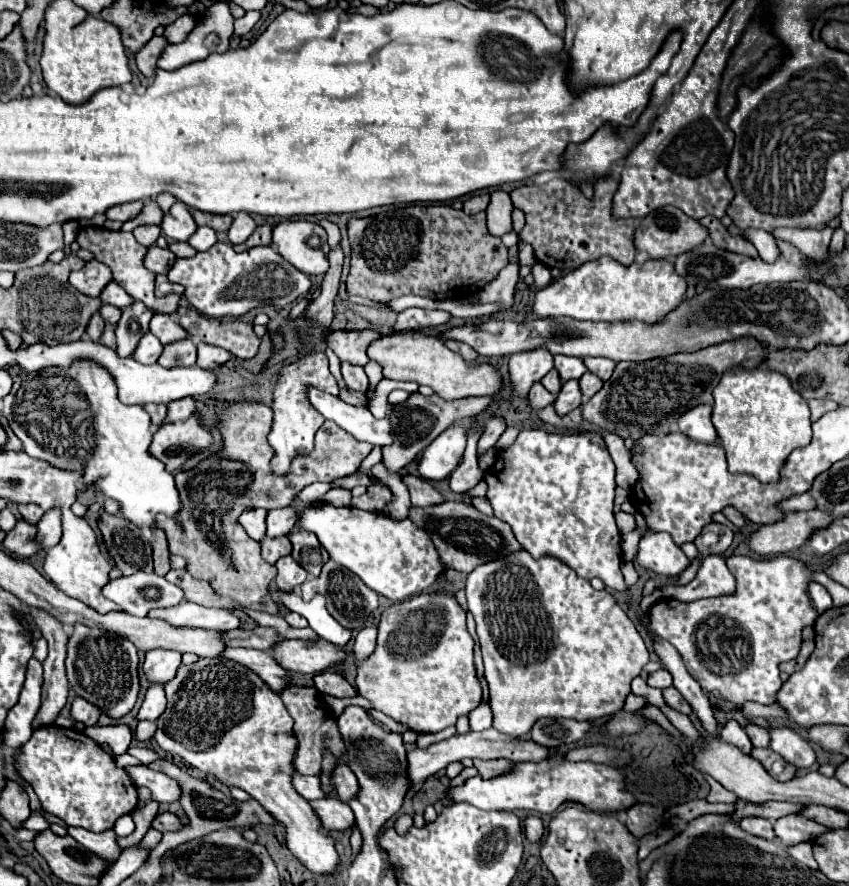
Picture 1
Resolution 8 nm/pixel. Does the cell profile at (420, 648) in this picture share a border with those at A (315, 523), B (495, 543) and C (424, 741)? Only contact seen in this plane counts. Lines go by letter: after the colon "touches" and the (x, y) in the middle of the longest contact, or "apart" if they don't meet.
A: touches (409, 597)
B: apart
C: touches (438, 731)

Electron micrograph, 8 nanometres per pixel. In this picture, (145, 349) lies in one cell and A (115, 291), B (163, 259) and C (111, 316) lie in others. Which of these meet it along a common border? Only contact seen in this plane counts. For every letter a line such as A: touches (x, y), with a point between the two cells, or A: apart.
A: apart
B: apart
C: apart

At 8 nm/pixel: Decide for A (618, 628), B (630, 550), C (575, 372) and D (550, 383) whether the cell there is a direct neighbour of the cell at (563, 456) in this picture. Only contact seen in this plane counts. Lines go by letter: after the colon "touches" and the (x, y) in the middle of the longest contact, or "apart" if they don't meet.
A: touches (559, 560)
B: touches (621, 548)
C: apart
D: apart

